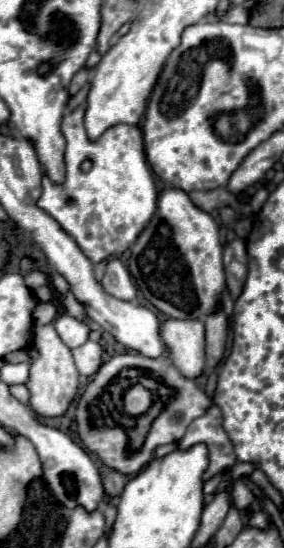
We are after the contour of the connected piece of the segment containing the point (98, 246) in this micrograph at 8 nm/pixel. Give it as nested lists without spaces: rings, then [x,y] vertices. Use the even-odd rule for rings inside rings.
[[[77,105],[63,115],[61,133],[65,137],[67,177],[61,183],[53,183],[43,169],[43,193],[37,207],[51,215],[75,239],[91,263],[101,263],[123,255],[137,241],[157,211],[157,189],[137,125],[113,125],[97,141],[91,141],[83,127],[83,117],[85,105]],[[83,161],[93,163],[89,171],[81,171]]]

